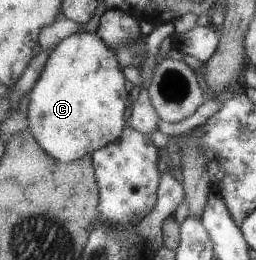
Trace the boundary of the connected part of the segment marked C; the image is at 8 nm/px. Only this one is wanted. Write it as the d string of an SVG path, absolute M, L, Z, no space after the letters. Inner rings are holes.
M76 32L62 39L47 56L41 73L27 93L27 123L35 141L54 160L63 164L91 155L98 147L113 141L124 128L125 109L129 93L125 91L125 77L114 53L95 32Z

